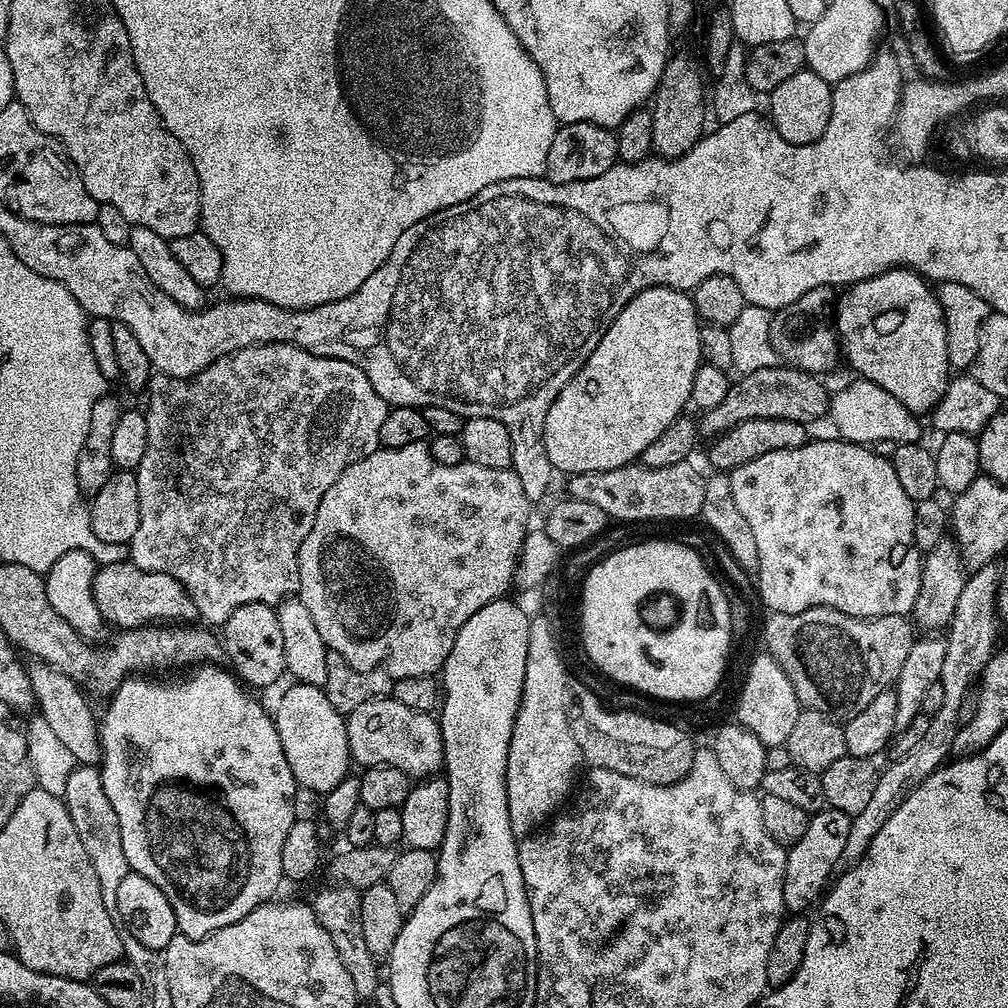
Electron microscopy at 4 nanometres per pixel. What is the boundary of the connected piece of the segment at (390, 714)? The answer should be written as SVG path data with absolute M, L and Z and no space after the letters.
M391 698L371 700L358 706L346 718L346 734L348 735L348 754L353 761L360 763L361 769L374 766L394 766L413 778L435 776L444 766L444 743L440 733L440 722L435 715L410 710L402 706L402 702Z

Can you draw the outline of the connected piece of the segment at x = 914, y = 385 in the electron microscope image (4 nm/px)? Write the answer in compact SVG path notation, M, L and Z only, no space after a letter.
M891 268L885 272L879 272L874 278L866 278L851 285L847 289L848 296L839 297L838 303L834 308L834 327L838 333L839 339L842 341L843 359L848 359L850 367L856 371L863 379L874 382L878 386L882 386L882 390L886 390L886 394L894 394L894 398L898 398L898 402L902 402L902 406L906 406L908 412L913 412L916 417L920 418L931 413L936 403L942 398L942 394L946 390L950 379L950 365L948 355L946 354L946 322L944 321L944 307L940 305L939 295L934 291L933 285L929 283L925 277L919 272L913 272L910 268Z

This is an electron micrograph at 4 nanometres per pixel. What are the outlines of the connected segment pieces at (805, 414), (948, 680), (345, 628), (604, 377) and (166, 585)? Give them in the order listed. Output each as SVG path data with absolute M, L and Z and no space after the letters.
M775 366L772 368L754 370L746 373L736 381L729 383L726 398L722 398L719 406L714 406L709 412L699 417L698 427L700 435L704 438L715 438L721 436L726 430L730 430L738 422L748 422L750 418L786 418L805 426L812 426L815 420L820 420L829 415L830 412L830 391L820 381L819 375L811 372L803 372L800 368L791 366Z
M995 563L987 564L975 569L965 579L962 594L958 598L958 607L954 609L954 618L946 629L946 658L942 661L942 707L938 714L930 716L930 726L926 735L916 743L914 750L908 751L903 758L891 761L888 769L881 771L876 778L874 794L870 803L864 807L862 814L852 817L850 835L846 838L846 847L842 849L842 858L839 862L841 869L847 870L856 865L866 854L874 834L886 826L890 814L902 806L902 802L921 782L930 774L934 774L949 759L954 738L960 729L958 712L962 710L962 702L973 691L979 681L988 660L997 647L996 641L996 614L998 615L997 600L1002 581L1002 574L996 569Z
M427 443L401 448L379 447L374 454L346 466L346 470L338 474L338 482L334 482L334 486L322 494L314 526L310 526L310 534L306 534L306 542L302 542L298 554L298 599L304 603L306 610L310 610L310 618L314 618L314 626L318 626L318 634L322 634L322 642L329 652L342 654L342 658L346 658L354 670L365 672L385 668L393 681L419 676L435 677L450 658L450 650L454 650L454 638L458 638L458 630L462 630L462 626L466 626L468 619L478 614L482 606L501 599L512 580L514 584L520 551L530 530L528 508L530 502L526 498L526 490L522 490L522 482L518 482L518 474L512 468L490 470L490 466L467 462L458 466L442 466L442 462L434 462Z
M647 288L634 298L630 298L630 302L626 302L626 306L618 314L618 318L614 318L614 322L606 330L606 334L602 334L602 342L598 342L598 346L594 346L594 354L590 354L590 358L586 358L586 362L580 367L578 374L574 374L574 378L570 378L570 382L558 394L558 398L546 414L544 445L553 469L557 473L564 472L563 474L605 472L615 468L624 468L627 464L639 461L642 450L646 450L646 446L650 446L650 442L654 442L654 438L658 438L658 434L662 434L662 430L666 430L666 426L670 426L670 422L677 420L689 407L690 386L694 382L694 374L698 370L698 366L702 363L700 355L701 327L702 321L696 314L696 303L692 301L691 295L687 291L679 288Z
M108 562L96 573L96 601L102 618L117 629L152 626L184 626L197 619L194 598L186 594L182 582L170 574L142 570L137 564Z

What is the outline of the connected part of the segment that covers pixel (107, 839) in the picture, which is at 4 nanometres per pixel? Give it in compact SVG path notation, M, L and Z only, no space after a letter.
M81 764L73 768L62 799L68 808L70 822L74 822L74 830L78 830L78 838L82 838L82 847L86 849L86 854L90 854L94 874L98 874L98 882L102 886L102 902L106 902L108 912L115 913L118 906L118 886L130 869L126 862L126 850L122 850L122 830L118 826L118 814L114 814L114 806L110 806L110 798L106 798L99 767Z

